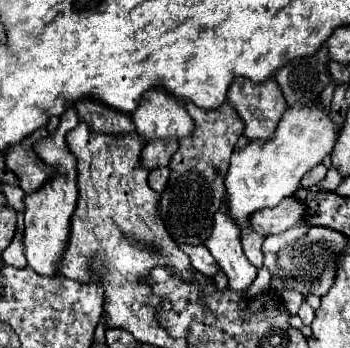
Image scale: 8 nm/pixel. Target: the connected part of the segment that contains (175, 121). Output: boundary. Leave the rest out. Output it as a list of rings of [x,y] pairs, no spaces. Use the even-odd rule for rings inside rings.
[[[162,88],[148,90],[132,112],[136,132],[148,142],[158,138],[184,138],[194,130],[192,118],[176,96]]]

